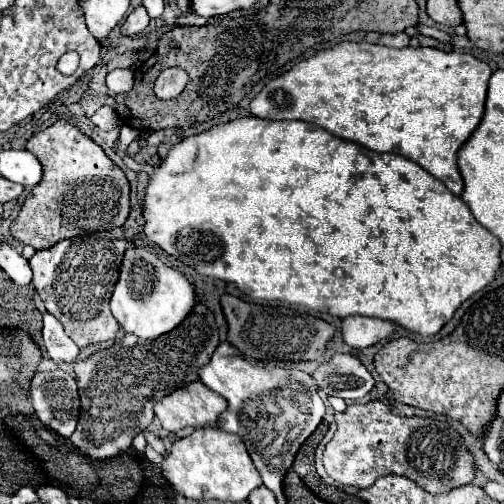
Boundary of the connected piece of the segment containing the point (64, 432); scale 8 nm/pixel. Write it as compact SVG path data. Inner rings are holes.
M64 370L36 372L30 384L30 396L40 422L64 438L76 430L80 416L80 396L76 380Z

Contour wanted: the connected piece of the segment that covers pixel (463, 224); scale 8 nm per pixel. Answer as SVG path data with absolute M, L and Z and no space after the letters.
M254 116L236 118L224 124L216 124L210 130L188 136L170 148L168 156L158 166L146 166L148 186L144 190L144 236L160 246L172 258L194 266L194 270L208 278L218 278L234 284L246 296L254 300L279 300L289 304L306 306L309 310L328 312L338 318L350 314L376 316L404 326L420 336L434 336L454 316L456 308L474 292L490 284L500 268L500 242L484 226L476 222L470 208L460 196L454 196L440 180L430 176L412 160L398 154L374 154L354 142L340 140L330 132L312 126L308 122L274 122Z

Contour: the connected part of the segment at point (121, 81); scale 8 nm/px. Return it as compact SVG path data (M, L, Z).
M130 68L112 70L112 72L108 72L108 76L106 76L106 86L110 88L112 94L130 92L130 90L132 90L132 84L134 84L134 78L132 78L132 70L130 70Z

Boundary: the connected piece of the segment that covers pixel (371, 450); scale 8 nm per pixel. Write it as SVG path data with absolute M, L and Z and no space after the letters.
M368 402L368 404L350 404L346 412L336 412L336 424L338 430L334 438L326 444L324 450L324 468L330 478L334 478L338 484L344 486L356 486L356 488L368 488L374 484L376 478L386 474L398 474L408 476L414 480L422 490L430 494L446 494L458 486L472 484L476 476L476 464L474 456L466 448L462 436L444 420L436 418L420 418L420 416L396 416L388 406L382 402Z

